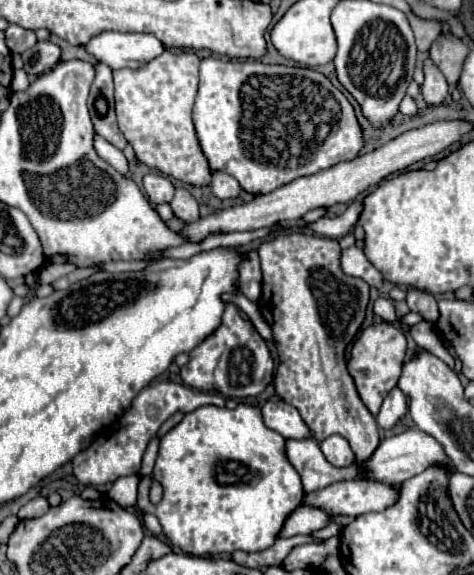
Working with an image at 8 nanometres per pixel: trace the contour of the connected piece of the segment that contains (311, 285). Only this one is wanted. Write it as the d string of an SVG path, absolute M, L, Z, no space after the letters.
M294 232L264 242L258 250L262 268L262 296L258 300L258 308L272 328L272 336L280 358L280 366L276 368L276 376L272 382L276 394L300 412L314 440L320 442L332 434L340 434L350 442L356 460L364 462L380 444L380 436L376 418L358 398L354 380L346 370L346 348L356 340L362 328L370 300L370 286L362 278L346 276L342 272L340 254L342 248L338 240L320 238L312 234Z

